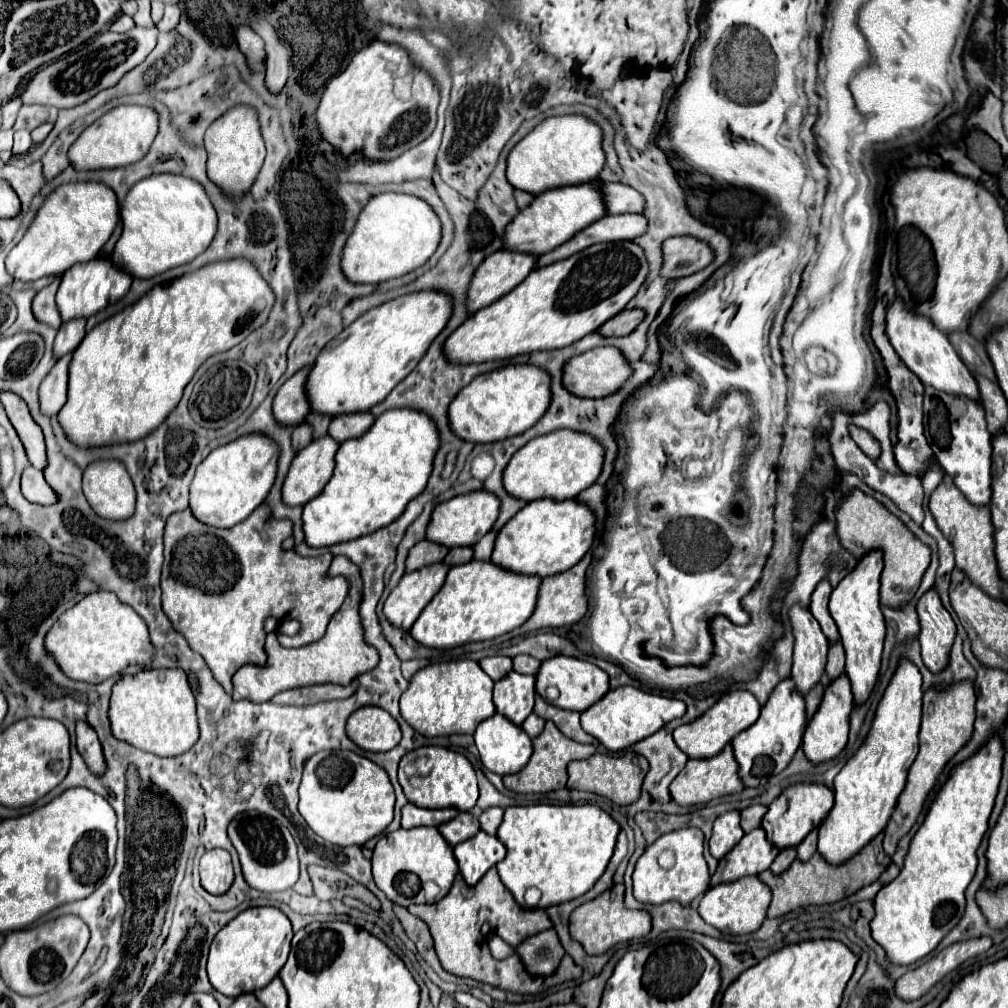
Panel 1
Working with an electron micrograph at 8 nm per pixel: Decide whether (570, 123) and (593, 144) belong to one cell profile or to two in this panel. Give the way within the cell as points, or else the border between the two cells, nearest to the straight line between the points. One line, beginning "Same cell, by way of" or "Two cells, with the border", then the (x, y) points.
Same cell, by way of (580, 136)

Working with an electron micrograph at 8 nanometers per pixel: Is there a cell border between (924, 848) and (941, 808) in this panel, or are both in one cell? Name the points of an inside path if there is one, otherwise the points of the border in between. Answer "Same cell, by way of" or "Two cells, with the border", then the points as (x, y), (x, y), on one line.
Same cell, by way of (922, 844)

